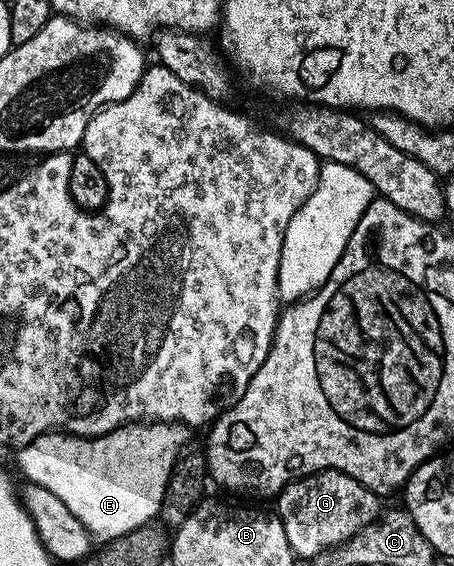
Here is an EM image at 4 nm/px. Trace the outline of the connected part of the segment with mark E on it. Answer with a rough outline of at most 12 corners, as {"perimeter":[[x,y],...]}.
{"perimeter":[[188,428],[38,435],[23,479],[96,540],[160,514]]}

